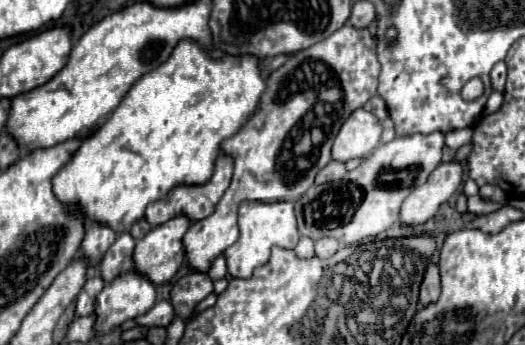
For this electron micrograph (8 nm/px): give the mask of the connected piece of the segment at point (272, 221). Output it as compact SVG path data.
M244 201L244 203L240 203L238 227L240 227L240 239L234 245L230 245L224 251L224 255L226 255L226 263L228 263L228 273L232 277L240 277L240 279L248 279L256 267L264 265L270 259L272 247L294 249L300 239L300 233L296 229L294 205L288 201L274 201L274 203Z

